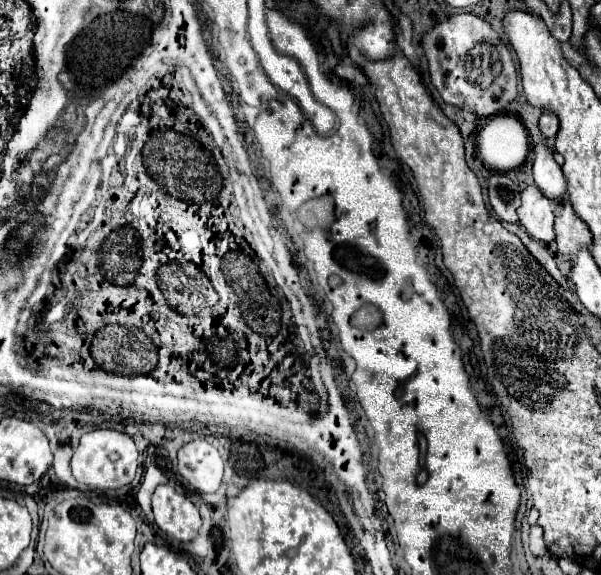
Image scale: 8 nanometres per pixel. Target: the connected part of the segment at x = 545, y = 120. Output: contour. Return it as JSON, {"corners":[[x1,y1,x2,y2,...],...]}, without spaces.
{"corners":[[545,111,545,113,541,115,539,127,541,127,543,137,547,137,547,139,555,137,555,135,557,135,557,131,559,131,559,119,557,119,557,115,553,115,553,113]]}

